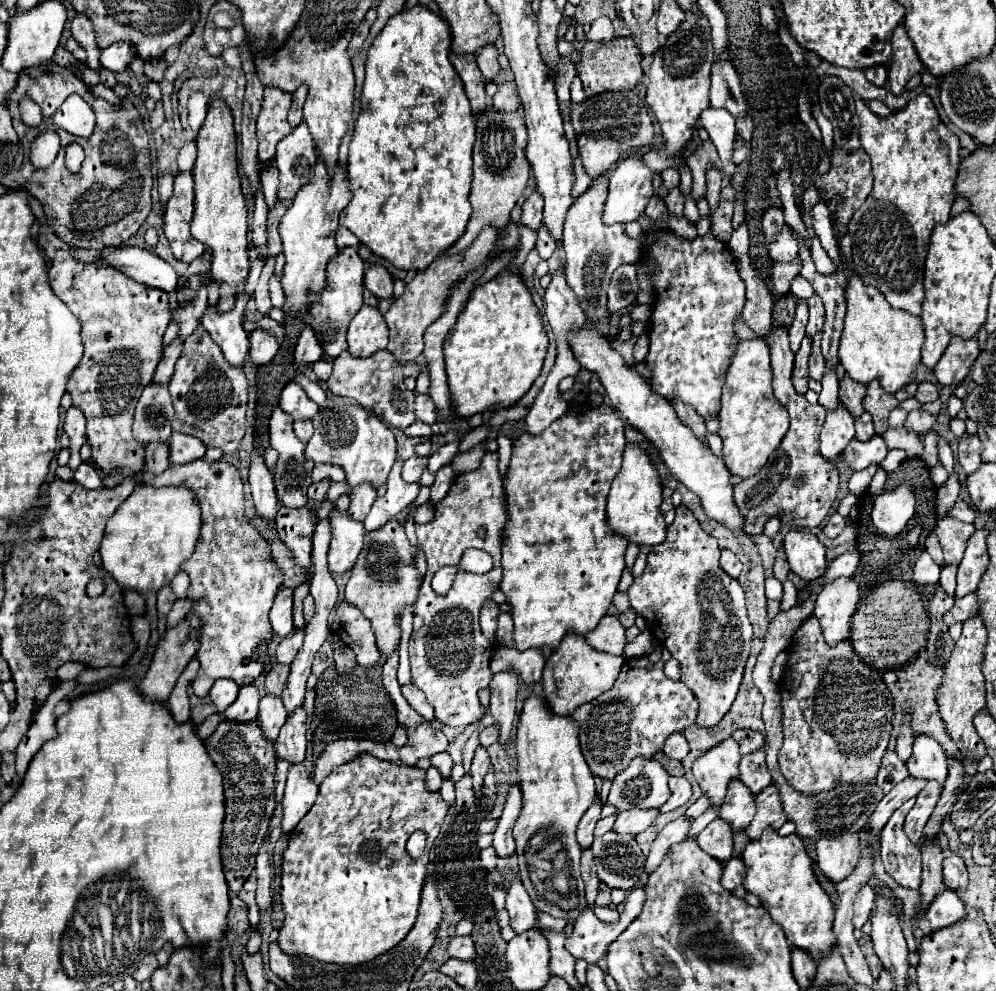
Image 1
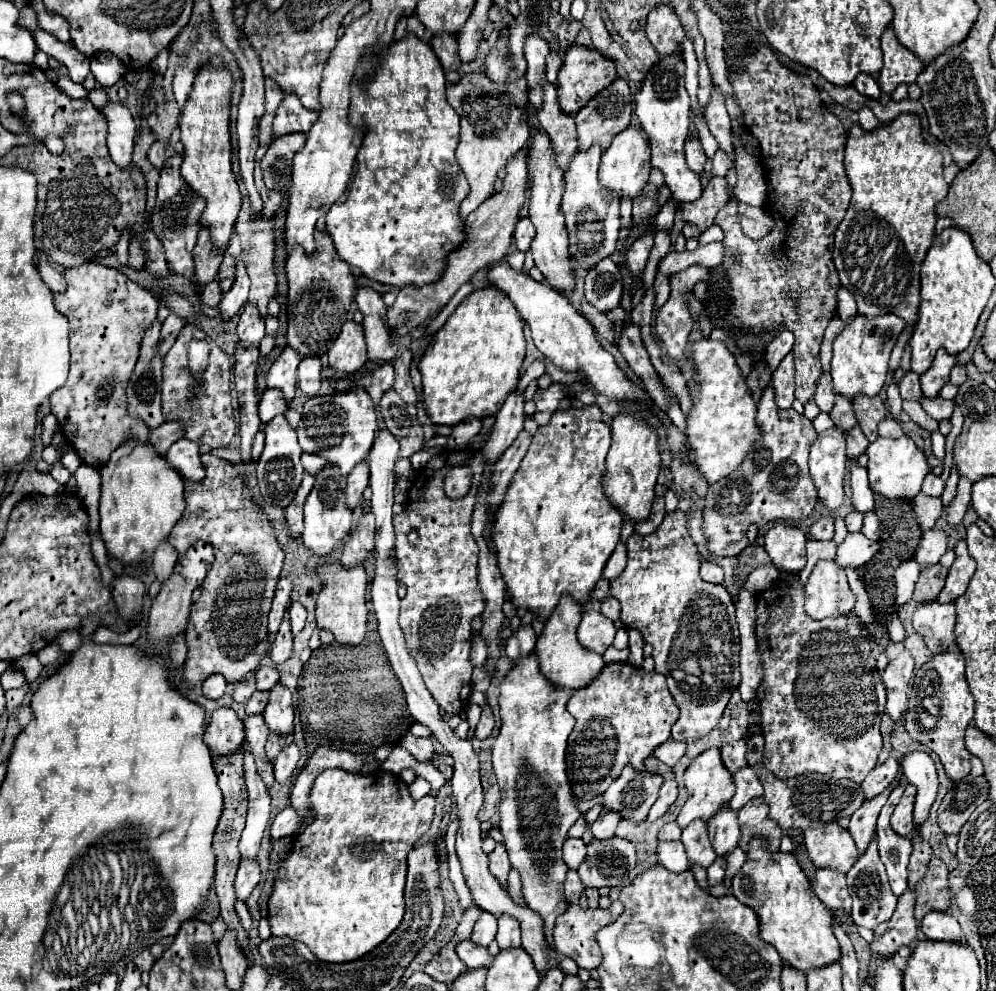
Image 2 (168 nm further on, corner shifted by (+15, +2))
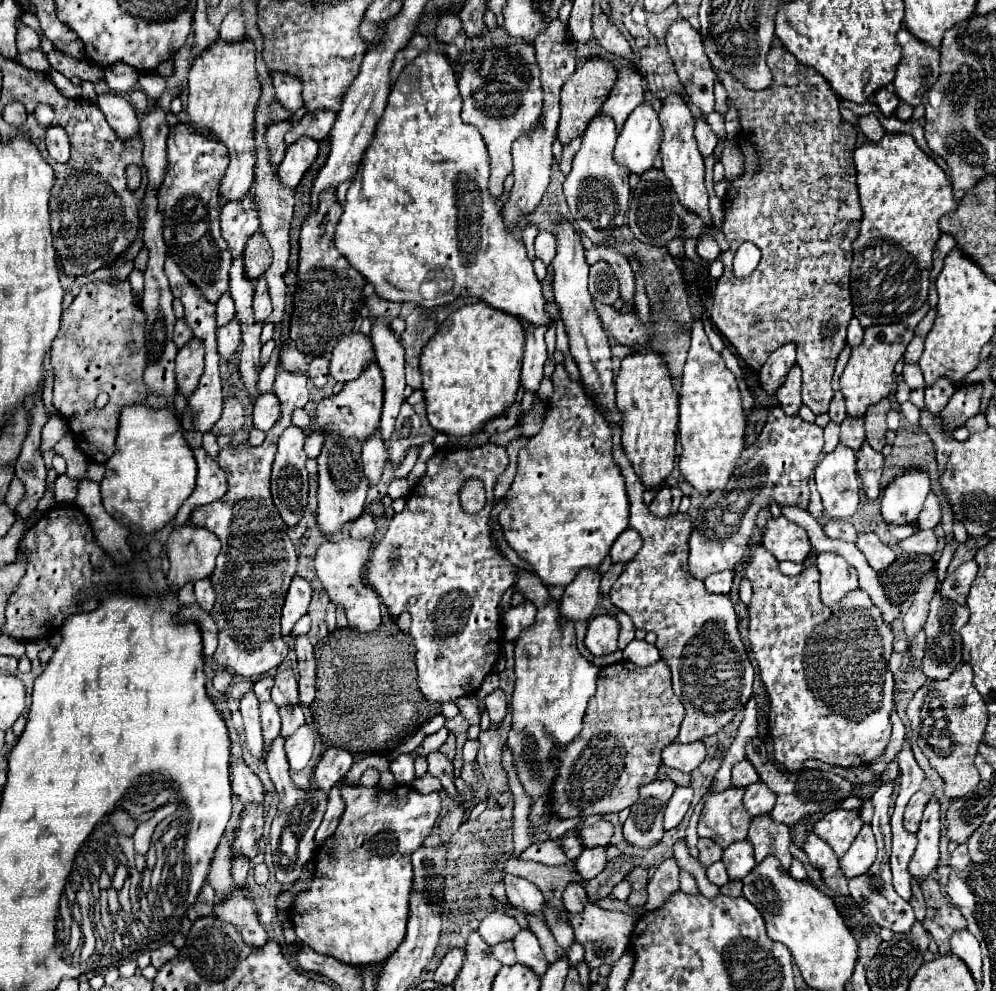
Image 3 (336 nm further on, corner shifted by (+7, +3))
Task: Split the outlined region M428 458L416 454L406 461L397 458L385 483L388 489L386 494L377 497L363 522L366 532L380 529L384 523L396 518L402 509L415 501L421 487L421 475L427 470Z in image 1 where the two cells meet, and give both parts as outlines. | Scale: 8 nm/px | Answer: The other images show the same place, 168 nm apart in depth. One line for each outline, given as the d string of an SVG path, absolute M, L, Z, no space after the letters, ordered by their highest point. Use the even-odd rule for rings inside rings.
M415 454L410 459L403 461L401 479L409 484L417 484L420 482L423 471L427 470L428 458L428 456L420 457L420 455Z
M397 458L389 473L387 483L385 483L388 489L386 494L377 497L363 522L366 532L380 529L384 523L388 522L389 519L396 518L402 509L417 498L421 487L420 483L405 483L401 479L402 467L403 461Z

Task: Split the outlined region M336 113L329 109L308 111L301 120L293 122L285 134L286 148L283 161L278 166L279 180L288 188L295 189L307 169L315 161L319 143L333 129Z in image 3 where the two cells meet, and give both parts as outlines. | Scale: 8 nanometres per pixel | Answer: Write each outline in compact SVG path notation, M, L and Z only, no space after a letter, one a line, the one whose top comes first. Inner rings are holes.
M329 109L308 111L301 120L293 122L291 129L284 136L285 145L292 146L304 137L322 142L330 134L330 129L333 129L335 119L336 113Z
M311 137L300 138L295 144L286 148L283 161L279 164L277 172L282 184L295 189L307 169L315 161L318 150L318 140Z

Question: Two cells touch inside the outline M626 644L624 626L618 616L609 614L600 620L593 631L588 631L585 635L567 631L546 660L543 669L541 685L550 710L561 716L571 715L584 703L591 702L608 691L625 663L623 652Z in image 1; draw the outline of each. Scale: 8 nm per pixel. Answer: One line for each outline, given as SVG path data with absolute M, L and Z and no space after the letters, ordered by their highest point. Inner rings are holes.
M609 614L600 620L593 631L588 631L585 638L592 648L609 655L623 656L627 644L624 626L618 616Z
M569 630L545 663L541 679L545 702L554 713L571 715L584 703L591 702L608 691L614 685L624 663L624 656L598 651L587 643L585 635Z

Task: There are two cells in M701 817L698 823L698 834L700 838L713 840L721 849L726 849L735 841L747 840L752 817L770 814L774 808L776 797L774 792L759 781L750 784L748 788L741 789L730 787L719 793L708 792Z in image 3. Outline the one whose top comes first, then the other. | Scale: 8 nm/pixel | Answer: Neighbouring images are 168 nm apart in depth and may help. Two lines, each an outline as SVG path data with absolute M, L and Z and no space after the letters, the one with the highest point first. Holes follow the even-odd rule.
M759 781L756 784L750 784L744 790L742 802L751 817L771 813L775 805L776 797L774 796L774 792L764 782Z
M735 787L719 793L708 792L698 823L700 838L713 840L721 849L735 841L747 840L752 817L742 802L744 792Z

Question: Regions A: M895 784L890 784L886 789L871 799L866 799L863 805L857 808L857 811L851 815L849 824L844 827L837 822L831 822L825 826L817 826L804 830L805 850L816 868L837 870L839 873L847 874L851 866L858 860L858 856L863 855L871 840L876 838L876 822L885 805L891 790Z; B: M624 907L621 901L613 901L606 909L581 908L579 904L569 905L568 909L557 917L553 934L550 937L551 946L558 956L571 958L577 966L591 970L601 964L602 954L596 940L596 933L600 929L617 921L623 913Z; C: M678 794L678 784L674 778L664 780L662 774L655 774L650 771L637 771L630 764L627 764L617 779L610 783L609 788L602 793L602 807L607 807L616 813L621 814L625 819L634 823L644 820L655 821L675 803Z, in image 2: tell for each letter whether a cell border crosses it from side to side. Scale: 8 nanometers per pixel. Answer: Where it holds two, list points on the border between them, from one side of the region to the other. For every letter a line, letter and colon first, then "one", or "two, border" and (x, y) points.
A: two, border (847, 827), (856, 845), (858, 855)
B: one
C: two, border (663, 779), (658, 788), (657, 796), (646, 814), (646, 819)

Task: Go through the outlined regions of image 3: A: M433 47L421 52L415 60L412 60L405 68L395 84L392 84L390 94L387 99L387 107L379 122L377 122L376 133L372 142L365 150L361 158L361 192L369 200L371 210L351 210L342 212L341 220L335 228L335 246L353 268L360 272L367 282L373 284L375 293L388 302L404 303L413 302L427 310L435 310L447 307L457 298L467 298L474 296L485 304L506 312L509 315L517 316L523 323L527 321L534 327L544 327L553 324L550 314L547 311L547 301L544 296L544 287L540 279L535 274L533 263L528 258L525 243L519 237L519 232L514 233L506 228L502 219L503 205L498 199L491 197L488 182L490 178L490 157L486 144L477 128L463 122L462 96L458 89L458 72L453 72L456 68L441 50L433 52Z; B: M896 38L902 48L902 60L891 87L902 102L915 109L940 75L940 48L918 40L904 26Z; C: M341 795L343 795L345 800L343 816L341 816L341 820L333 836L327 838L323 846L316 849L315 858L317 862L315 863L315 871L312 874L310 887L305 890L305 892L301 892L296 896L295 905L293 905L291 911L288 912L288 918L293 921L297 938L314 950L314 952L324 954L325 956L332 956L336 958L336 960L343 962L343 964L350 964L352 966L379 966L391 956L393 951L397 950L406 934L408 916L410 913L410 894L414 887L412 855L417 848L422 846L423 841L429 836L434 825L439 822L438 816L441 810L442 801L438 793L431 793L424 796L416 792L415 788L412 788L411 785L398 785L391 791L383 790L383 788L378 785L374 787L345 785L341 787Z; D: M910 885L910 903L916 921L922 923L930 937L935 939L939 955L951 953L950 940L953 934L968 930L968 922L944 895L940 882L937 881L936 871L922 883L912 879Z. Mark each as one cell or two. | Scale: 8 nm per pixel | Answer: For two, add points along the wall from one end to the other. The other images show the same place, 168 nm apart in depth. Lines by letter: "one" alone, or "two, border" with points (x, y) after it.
A: one
B: one
C: one
D: two, border (920, 883), (925, 902), (925, 915), (924, 920), (921, 922)

